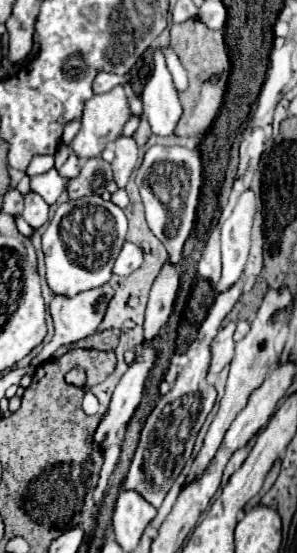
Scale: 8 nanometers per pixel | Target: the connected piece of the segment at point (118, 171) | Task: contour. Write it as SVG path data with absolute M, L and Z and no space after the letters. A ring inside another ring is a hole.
M119 136L115 140L115 160L111 162L113 168L113 176L119 188L125 188L129 174L133 172L135 164L137 164L137 156L139 156L139 148L137 142L131 136Z

